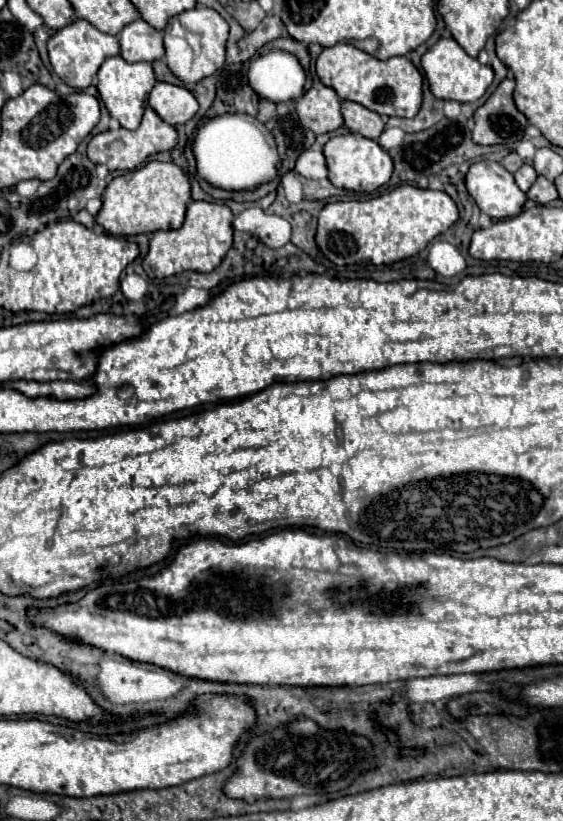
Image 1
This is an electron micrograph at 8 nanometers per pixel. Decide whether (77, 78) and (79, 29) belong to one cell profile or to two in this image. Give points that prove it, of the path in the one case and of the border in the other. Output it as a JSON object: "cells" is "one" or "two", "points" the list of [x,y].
{"cells":"one","points":[[78,60],[69,44]]}

